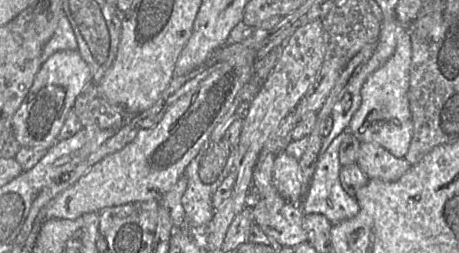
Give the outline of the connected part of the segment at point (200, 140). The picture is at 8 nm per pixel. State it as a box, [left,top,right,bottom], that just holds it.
[44,27,268,220]

